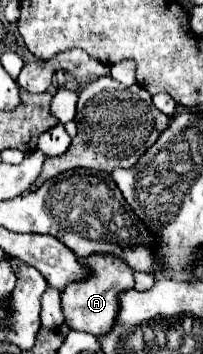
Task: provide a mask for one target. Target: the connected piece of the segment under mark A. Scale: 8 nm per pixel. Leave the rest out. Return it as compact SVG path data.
M94 255L80 261L86 263L94 271L94 275L88 277L86 281L70 283L70 287L62 291L62 311L70 329L102 337L102 335L108 335L114 327L114 319L118 315L120 293L126 291L128 287L130 289L134 287L132 269L122 259L116 259L110 255Z

